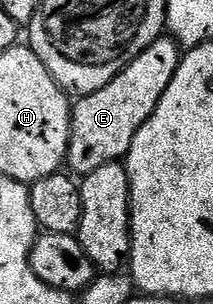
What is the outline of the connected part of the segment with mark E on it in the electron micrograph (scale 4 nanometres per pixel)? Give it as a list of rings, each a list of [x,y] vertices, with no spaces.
[[[160,36],[144,51],[140,51],[140,55],[136,55],[136,59],[132,59],[132,63],[128,63],[128,67],[124,67],[124,71],[120,71],[120,75],[116,75],[112,83],[108,83],[108,87],[100,87],[100,91],[92,91],[92,95],[79,97],[73,102],[70,142],[66,152],[66,165],[71,174],[85,175],[96,171],[96,167],[104,167],[104,163],[122,161],[125,158],[126,152],[132,147],[132,139],[136,139],[136,131],[144,127],[152,111],[156,111],[156,103],[160,103],[164,91],[168,91],[168,83],[172,83],[172,75],[176,75],[183,56],[183,50],[173,37]]]

